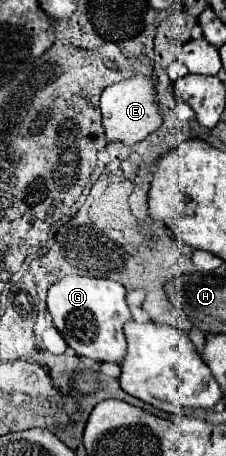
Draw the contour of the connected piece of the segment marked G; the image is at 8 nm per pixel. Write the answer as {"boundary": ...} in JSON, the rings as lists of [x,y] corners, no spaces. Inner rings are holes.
{"boundary":[[[64,276],[48,290],[48,312],[52,314],[52,320],[66,344],[78,356],[116,364],[124,360],[126,338],[122,326],[130,320],[130,308],[126,304],[126,288],[120,282],[110,278]]]}

